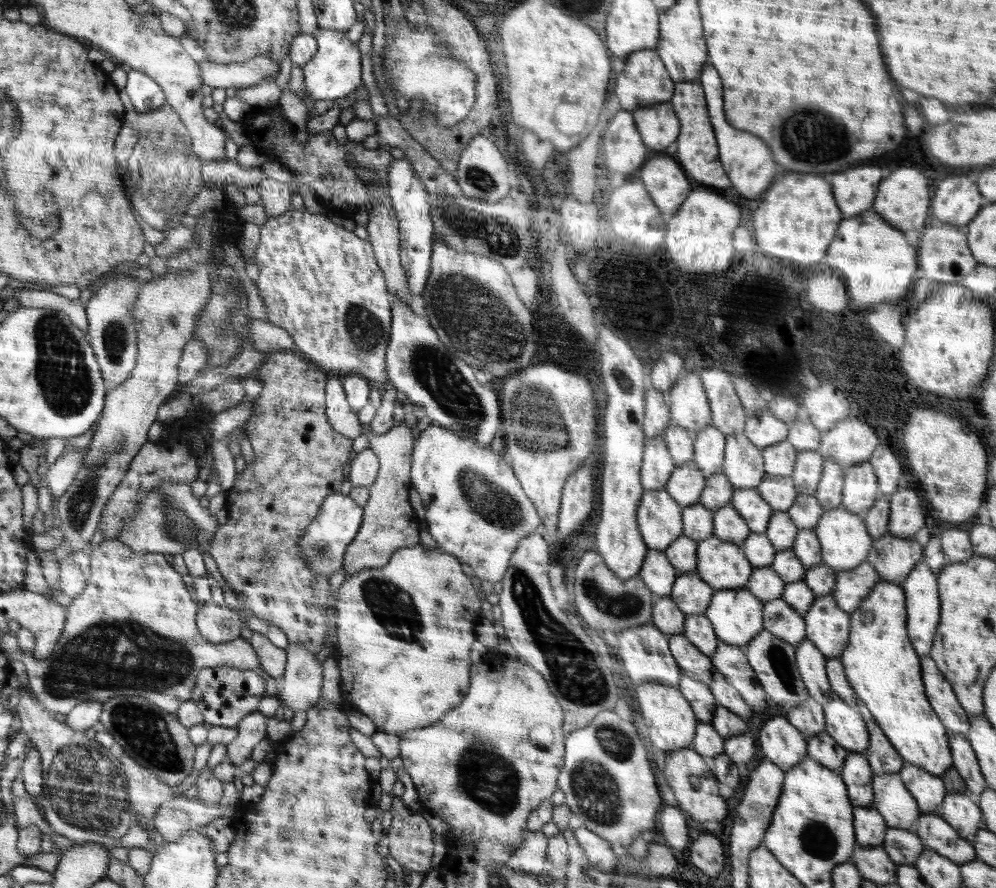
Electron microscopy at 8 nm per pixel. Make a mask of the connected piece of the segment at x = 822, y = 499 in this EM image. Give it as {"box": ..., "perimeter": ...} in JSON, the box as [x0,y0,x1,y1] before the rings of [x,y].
{"box":[813,458,844,511],"perimeter":[[[830,458],[823,459],[823,473],[813,494],[824,511],[841,506],[844,468]]]}

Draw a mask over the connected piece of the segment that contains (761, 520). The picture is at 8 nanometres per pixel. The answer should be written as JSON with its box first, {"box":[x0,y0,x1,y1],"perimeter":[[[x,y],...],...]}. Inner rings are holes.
{"box":[730,488,773,532],"perimeter":[[[736,488],[730,504],[746,521],[751,532],[765,532],[773,511],[757,489]]]}

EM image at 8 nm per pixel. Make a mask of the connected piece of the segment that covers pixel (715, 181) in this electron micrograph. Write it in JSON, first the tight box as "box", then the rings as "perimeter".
{"box":[670,82,730,188],"perimeter":[[[679,82],[675,83],[674,94],[670,102],[674,112],[679,118],[679,135],[676,141],[678,146],[674,158],[680,164],[686,175],[702,184],[718,186],[718,188],[728,188],[730,180],[726,176],[719,159],[719,148],[714,136],[714,130],[708,120],[707,104],[704,102],[704,92],[698,82]]]}

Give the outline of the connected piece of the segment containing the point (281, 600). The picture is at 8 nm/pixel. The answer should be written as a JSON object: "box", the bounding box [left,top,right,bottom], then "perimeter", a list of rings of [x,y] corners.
{"box":[209,350,353,655],"perimeter":[[[277,350],[276,352],[267,352],[267,359],[258,368],[258,378],[263,382],[262,392],[258,395],[253,402],[251,417],[246,422],[247,438],[252,444],[254,450],[254,462],[252,465],[245,466],[242,472],[238,472],[235,476],[232,488],[229,488],[226,492],[226,510],[227,520],[225,524],[220,524],[217,533],[213,539],[213,542],[209,546],[209,553],[216,566],[218,572],[222,574],[222,578],[227,582],[227,586],[233,590],[242,602],[248,606],[252,612],[252,616],[267,620],[272,624],[281,628],[289,644],[302,644],[302,648],[306,648],[312,654],[317,655],[320,649],[324,648],[326,644],[329,630],[333,627],[333,624],[337,620],[337,611],[335,610],[335,602],[337,601],[336,594],[331,591],[329,579],[321,574],[317,575],[312,568],[309,568],[307,561],[302,560],[301,556],[297,553],[298,539],[304,534],[306,527],[313,521],[313,518],[319,513],[322,506],[322,501],[331,494],[340,492],[340,487],[346,479],[347,467],[349,462],[349,456],[352,450],[353,439],[346,438],[343,434],[336,432],[328,422],[325,413],[325,384],[327,381],[327,372],[318,368],[312,362],[304,360],[295,353],[289,350]]]}

